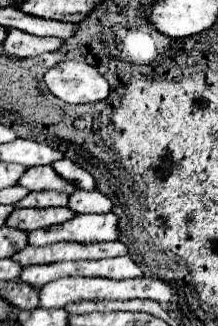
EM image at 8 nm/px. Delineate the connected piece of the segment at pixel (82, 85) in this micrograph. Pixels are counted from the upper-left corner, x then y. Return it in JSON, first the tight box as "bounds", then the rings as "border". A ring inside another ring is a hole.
{"bounds":[44,61,110,105],"border":[[[60,61],[46,71],[44,83],[54,97],[72,105],[102,101],[110,91],[106,79],[94,67],[80,61]]]}

